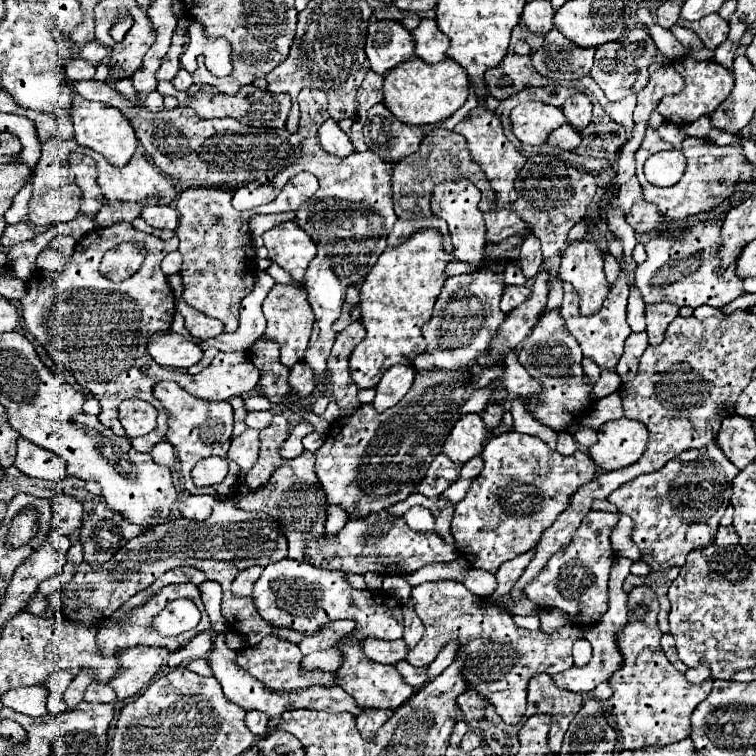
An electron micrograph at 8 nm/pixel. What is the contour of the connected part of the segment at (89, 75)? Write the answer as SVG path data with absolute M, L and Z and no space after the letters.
M73 58L64 65L64 68L69 82L79 82L79 80L93 80L97 66L93 62L89 62L89 60Z

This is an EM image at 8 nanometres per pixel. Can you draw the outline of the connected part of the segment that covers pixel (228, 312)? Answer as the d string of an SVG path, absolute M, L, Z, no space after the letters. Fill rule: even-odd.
M295 176L297 182L289 180L281 194L255 210L239 212L231 206L233 192L221 188L187 188L177 198L179 228L175 230L179 238L179 252L183 254L183 298L187 304L195 306L207 316L213 316L225 324L225 332L235 332L239 322L239 304L253 290L257 262L255 246L251 242L247 222L253 215L276 214L297 210L303 202L317 190L315 176Z

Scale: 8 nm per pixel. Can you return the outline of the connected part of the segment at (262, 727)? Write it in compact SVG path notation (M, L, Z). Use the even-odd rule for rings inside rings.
M247 712L247 716L245 716L247 728L249 728L255 736L259 736L259 738L265 738L265 736L269 734L267 722L269 722L269 718L267 718L267 714L263 714L263 712Z

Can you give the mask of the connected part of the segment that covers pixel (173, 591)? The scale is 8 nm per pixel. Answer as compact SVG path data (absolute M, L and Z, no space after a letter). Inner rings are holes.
M171 584L171 586L163 586L163 590L159 590L157 594L153 594L145 604L141 604L141 606L137 606L137 608L133 608L131 612L129 612L129 616L127 616L127 620L121 620L121 622L105 622L105 624L101 624L99 628L97 628L97 652L99 652L99 656L101 658L111 658L111 656L117 656L119 654L119 650L123 650L123 648L131 648L131 646L167 646L167 650L177 650L177 648L181 648L181 646L185 646L196 633L206 632L211 629L211 623L209 617L205 611L205 606L203 606L203 602L201 600L201 592L199 592L199 588L195 586L195 584ZM175 598L189 598L189 600L193 600L195 604L197 604L197 608L199 608L201 612L201 620L196 628L193 630L189 630L189 632L183 632L183 634L179 634L179 636L175 636L175 638L145 638L145 624L147 624L147 620L153 616L153 614L157 614L169 600L175 600ZM171 640L177 640L179 642L179 646L171 646Z

